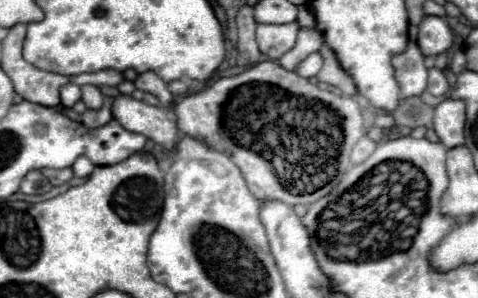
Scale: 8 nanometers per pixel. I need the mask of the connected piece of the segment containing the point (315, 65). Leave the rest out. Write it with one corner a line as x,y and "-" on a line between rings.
314,52
314,54
310,54
310,56
296,68
296,72
302,74
304,78
314,78
314,76
320,72
322,64
324,64
322,54
320,54
320,52

